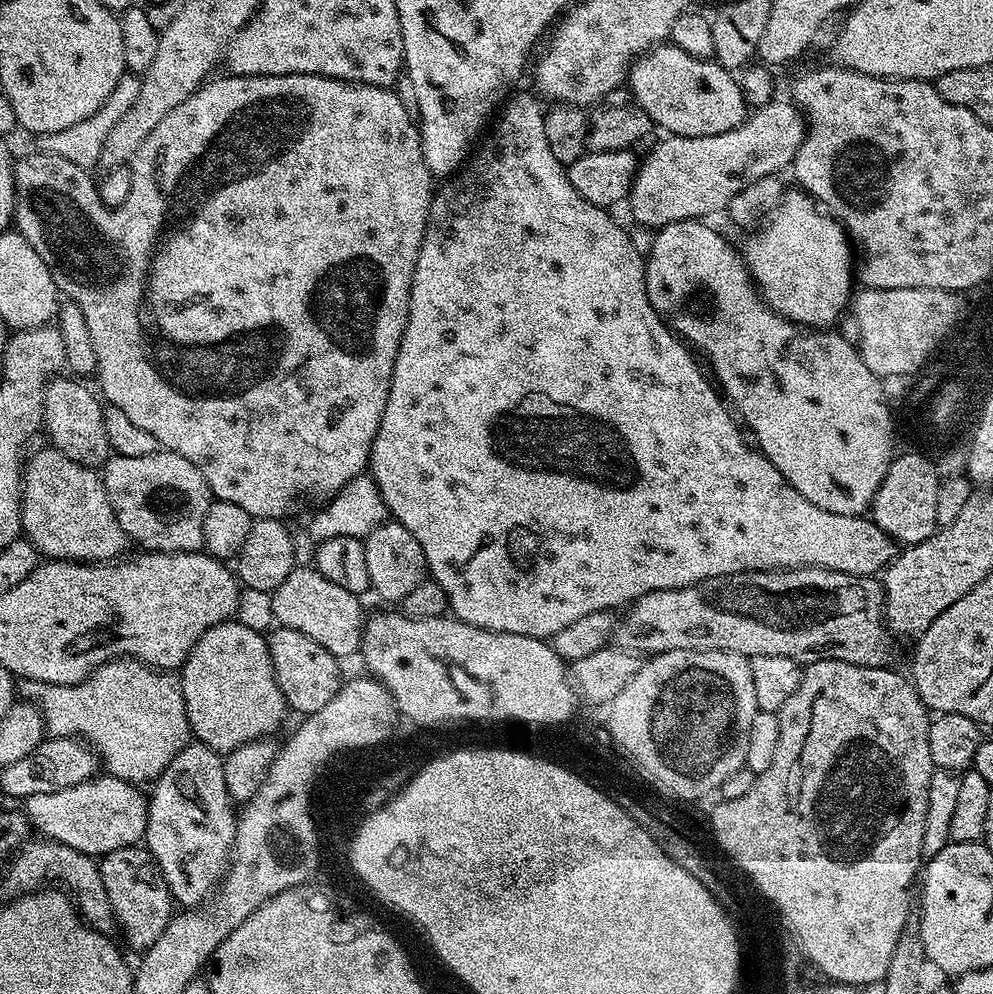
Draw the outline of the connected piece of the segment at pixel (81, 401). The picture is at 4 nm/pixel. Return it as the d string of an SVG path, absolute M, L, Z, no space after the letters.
M64 374L57 375L48 381L48 389L44 391L44 422L42 428L45 433L48 431L48 436L52 439L49 440L51 447L57 448L62 454L66 454L66 458L70 458L87 468L99 469L110 455L108 439L106 438L106 426L102 426L104 409L97 393L95 391L92 393L84 384L87 383L76 378L69 378Z

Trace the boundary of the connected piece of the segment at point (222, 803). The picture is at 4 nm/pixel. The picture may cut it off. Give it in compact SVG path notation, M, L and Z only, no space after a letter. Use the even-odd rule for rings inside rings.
M189 742L151 785L143 843L158 862L173 901L184 910L201 907L215 893L230 863L238 812L226 790L223 769L221 753Z

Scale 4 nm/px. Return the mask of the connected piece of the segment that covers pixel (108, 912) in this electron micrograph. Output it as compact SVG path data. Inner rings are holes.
M36 838L13 855L7 868L4 888L9 892L7 894L9 897L27 896L30 892L41 891L45 885L56 885L70 893L79 915L88 927L105 934L117 931L118 921L110 906L110 898L106 894L106 882L102 882L99 863L93 857L82 854L65 844L58 844L54 840Z

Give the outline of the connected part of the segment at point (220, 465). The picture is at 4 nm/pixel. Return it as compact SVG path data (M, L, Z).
M295 72L295 73L294 73L294 74L286 74L286 75L285 75L285 76L234 76L234 75L231 75L231 74L224 74L224 77L222 77L222 78L221 78L221 80L213 80L213 78L212 78L212 79L209 79L209 80L208 80L208 81L207 81L207 82L204 82L204 83L202 83L202 85L200 85L200 87L199 87L199 88L198 88L198 89L197 89L197 91L196 91L196 92L194 92L194 93L192 93L192 94L190 94L190 96L189 96L189 97L188 97L188 98L186 98L186 100L185 100L185 101L184 101L184 102L182 102L182 104L181 104L181 105L180 105L180 106L175 106L175 107L174 107L174 110L171 110L171 111L170 111L170 113L168 113L168 114L166 114L166 116L165 116L165 117L164 117L164 118L162 118L162 122L159 122L159 124L158 124L158 126L155 126L155 127L154 127L154 130L151 130L151 131L150 131L150 134L149 134L149 137L148 137L148 138L146 138L146 140L145 140L145 141L144 141L144 142L142 142L142 146L139 146L139 147L138 147L138 152L137 152L137 153L136 153L136 154L134 154L134 156L133 156L133 158L132 158L132 161L131 161L131 163L130 163L130 167L131 167L131 170L132 170L132 173L133 173L133 174L134 174L134 186L133 186L133 188L132 188L132 189L131 189L131 190L130 190L130 198L126 198L126 202L122 202L122 206L118 206L118 207L117 207L117 208L108 208L108 207L106 207L106 205L105 205L105 204L103 204L103 203L102 203L102 202L101 202L101 201L100 201L100 195L99 195L99 194L98 194L98 190L97 190L97 188L96 188L96 187L97 187L97 185L98 185L98 184L97 184L97 181L96 181L96 180L95 180L95 179L94 179L94 176L93 176L93 180L92 180L92 175L93 175L93 173L92 173L92 172L91 172L91 171L89 171L89 169L86 169L86 168L83 168L83 167L82 167L82 166L74 166L74 162L66 162L66 158L58 158L58 157L57 157L57 156L52 156L52 155L51 155L51 154L50 154L50 153L49 153L49 152L41 152L41 151L39 151L39 150L32 150L32 153L30 153L30 154L29 154L29 156L24 156L24 157L22 157L22 158L21 158L21 160L20 160L20 157L19 157L19 159L17 159L17 160L16 160L16 161L15 161L15 163L13 163L13 165L12 165L12 173L13 173L13 174L14 174L14 186L15 186L15 187L16 187L16 215L15 215L15 217L14 217L14 228L15 228L15 231L18 231L18 232L20 232L20 233L21 233L21 234L22 234L22 238L26 238L26 242L30 242L30 246L34 246L34 250L38 250L38 254L39 254L39 255L40 255L40 257L41 257L41 258L42 258L42 262L46 262L46 266L47 266L47 267L48 267L48 269L50 269L50 270L51 270L51 271L52 271L52 277L53 277L53 278L54 278L54 282L55 282L55 283L56 283L56 289L58 289L58 290L59 290L59 292L60 292L60 294L61 294L61 297L64 297L64 298L67 298L67 299L70 299L70 300L72 300L72 301L74 301L74 303L75 303L75 304L76 304L76 305L77 305L77 306L78 306L78 310L82 310L82 314L83 314L83 315L84 315L84 316L85 316L85 317L86 317L86 326L87 326L87 328L88 328L88 329L89 329L89 330L90 330L90 338L91 338L91 340L93 340L93 341L94 341L94 354L98 354L98 366L97 366L97 367L96 367L96 371L95 371L95 375L96 375L96 376L97 376L97 377L99 377L99 376L100 376L100 388L101 388L101 389L100 389L100 388L99 388L99 391L100 391L100 392L101 392L101 393L102 393L102 396L103 396L103 392L102 392L102 391L104 391L104 396L105 396L105 397L104 397L104 396L103 396L103 399L104 399L104 400L105 400L105 401L107 401L107 403L109 403L109 404L113 404L113 405L114 405L114 406L118 406L118 410L123 410L123 411L124 411L124 413L125 413L125 414L126 414L126 415L128 415L128 417L129 417L129 418L130 418L130 419L131 419L131 420L132 420L132 421L134 421L134 422L135 422L135 424L137 424L137 426L142 426L142 430L150 430L150 434L154 434L154 438L158 438L158 442L159 442L159 443L160 443L160 446L161 446L161 449L164 449L164 450L167 450L167 451L170 451L170 452L173 452L173 453L174 453L174 454L178 454L178 455L179 455L179 456L181 456L181 457L182 457L182 458L186 458L186 462L194 462L194 466L195 466L195 467L196 467L196 468L197 468L197 470L199 470L199 472L200 472L200 473L201 473L201 474L202 474L202 478L206 478L206 482L207 482L207 483L208 483L208 490L209 490L209 492L211 492L211 493L212 493L212 495L213 495L213 497L215 497L215 499L217 499L217 500L225 500L225 501L226 501L226 502L234 502L234 506L242 506L242 510L246 510L246 514L250 514L250 515L251 515L251 516L253 516L253 517L254 517L254 518L259 518L259 519L261 519L261 520L279 520L279 519L281 519L281 518L284 518L284 517L287 517L287 515L286 515L286 514L287 514L287 512L288 512L288 511L290 511L290 510L291 510L291 508L292 508L292 507L294 507L294 506L295 506L295 504L296 504L296 503L298 503L298 502L299 502L299 500L300 500L300 499L302 499L302 498L303 498L303 496L309 496L309 498L310 498L310 499L312 499L312 500L320 500L320 499L321 499L321 500L320 500L320 501L323 501L323 500L324 500L324 499L325 499L325 498L331 498L331 497L333 497L333 496L335 496L335 495L336 495L336 493L337 493L337 492L341 492L341 491L342 491L342 489L343 489L343 488L344 488L344 487L346 487L346 485L348 485L348 483L349 483L349 482L350 482L350 481L352 481L352 480L353 480L353 479L354 479L354 478L355 478L355 476L358 476L358 475L361 475L361 473L363 473L363 472L364 472L364 471L365 471L365 469L367 469L367 468L368 468L368 467L369 467L369 464L370 464L370 457L371 457L371 455L372 455L372 443L373 443L373 442L374 442L374 438L375 438L375 437L376 437L376 435L377 435L377 434L378 434L378 426L379 426L379 425L380 425L380 423L381 423L381 422L382 422L382 414L383 414L383 413L384 413L384 411L385 411L385 410L386 410L386 398L387 398L387 397L388 397L388 395L389 395L389 394L390 394L390 382L391 382L391 381L392 381L392 375L393 375L393 374L394 374L394 362L395 362L395 361L396 361L396 359L397 359L397 358L398 358L398 350L399 350L399 349L400 349L400 343L401 343L401 342L402 342L402 334L403 334L403 333L404 333L404 331L405 331L405 330L406 330L406 322L407 322L407 321L408 321L408 311L409 311L409 310L410 310L410 294L411 294L411 293L412 293L412 279L413 279L413 278L414 278L414 270L415 270L415 269L416 269L416 263L417 263L417 262L418 262L418 254L419 254L419 253L420 253L420 247L421 247L421 246L422 246L422 238L423 238L423 237L424 237L424 231L425 231L425 230L426 230L426 222L427 222L427 221L428 221L428 211L429 211L429 210L430 210L430 206L431 206L431 205L432 205L432 197L433 197L433 195L434 195L434 177L433 177L433 174L432 174L432 172L431 172L431 170L429 170L429 169L428 169L428 167L427 167L427 166L426 166L426 162L425 162L425 161L424 161L424 159L423 159L423 158L422 158L422 142L421 142L421 141L420 141L420 129L419 129L419 127L418 127L418 124L417 124L417 121L414 121L414 120L412 120L412 119L411 119L411 118L410 118L410 114L406 114L406 106L402 106L402 98L401 98L401 97L400 97L400 96L399 96L399 95L398 95L398 94L397 94L397 92L395 92L395 91L394 91L394 90L393 90L393 89L392 89L392 88L379 88L379 87L378 87L378 85L376 85L376 84L353 84L353 83L352 83L352 81L350 81L350 80L331 80L331 79L330 79L330 77L329 77L329 76L313 76L313 75L312 75L312 73L311 73L311 72Z

